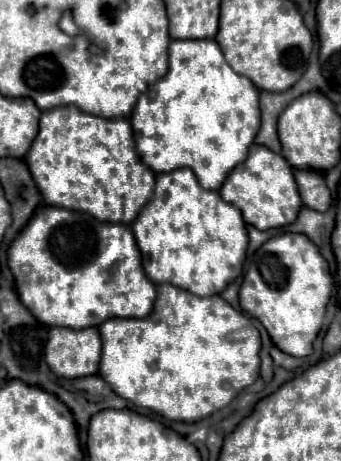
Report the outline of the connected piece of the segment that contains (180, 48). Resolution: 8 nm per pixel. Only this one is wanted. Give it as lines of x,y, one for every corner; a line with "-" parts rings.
214,39
172,41
168,73
140,95
130,117
138,155
154,173
168,173
172,169
188,167
196,173
204,189
220,189
224,177
228,177
228,173
240,165
240,161
244,161
248,147
260,129
260,91
256,85
252,85
252,81
248,81
248,77
234,73

